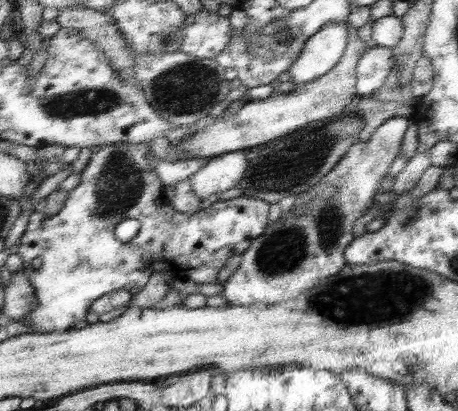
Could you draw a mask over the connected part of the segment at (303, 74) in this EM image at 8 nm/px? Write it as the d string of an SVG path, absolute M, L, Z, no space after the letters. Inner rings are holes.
M331 22L308 38L300 57L289 69L288 80L303 86L331 72L344 57L348 46L347 22Z

